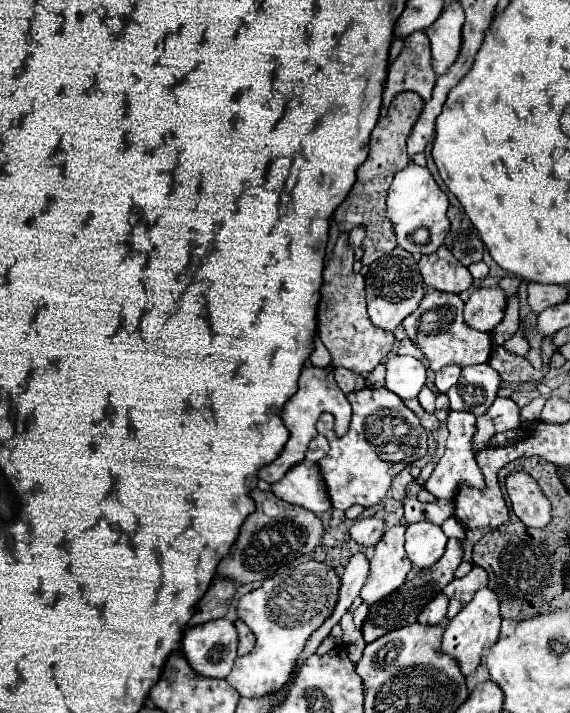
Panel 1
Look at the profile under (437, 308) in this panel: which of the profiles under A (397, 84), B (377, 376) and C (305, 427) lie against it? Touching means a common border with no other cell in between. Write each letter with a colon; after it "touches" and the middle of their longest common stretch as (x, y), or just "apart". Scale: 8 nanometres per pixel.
A: apart
B: apart
C: apart

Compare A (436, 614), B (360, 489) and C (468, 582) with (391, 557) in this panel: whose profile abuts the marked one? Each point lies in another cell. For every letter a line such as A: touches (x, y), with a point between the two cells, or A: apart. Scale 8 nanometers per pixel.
A: apart
B: apart
C: apart

